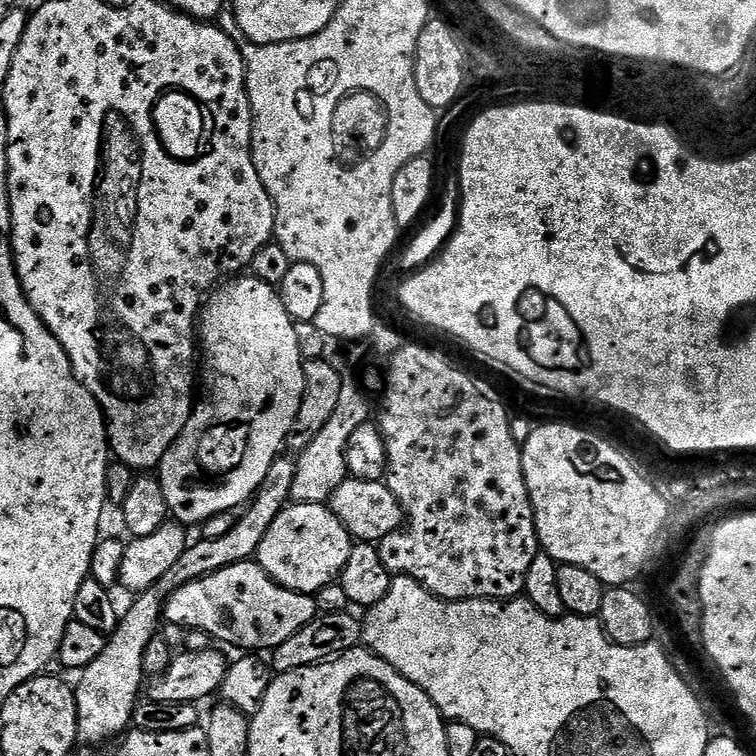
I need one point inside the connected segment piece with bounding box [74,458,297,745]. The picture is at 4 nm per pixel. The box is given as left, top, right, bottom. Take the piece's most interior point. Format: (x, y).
(108, 691)

